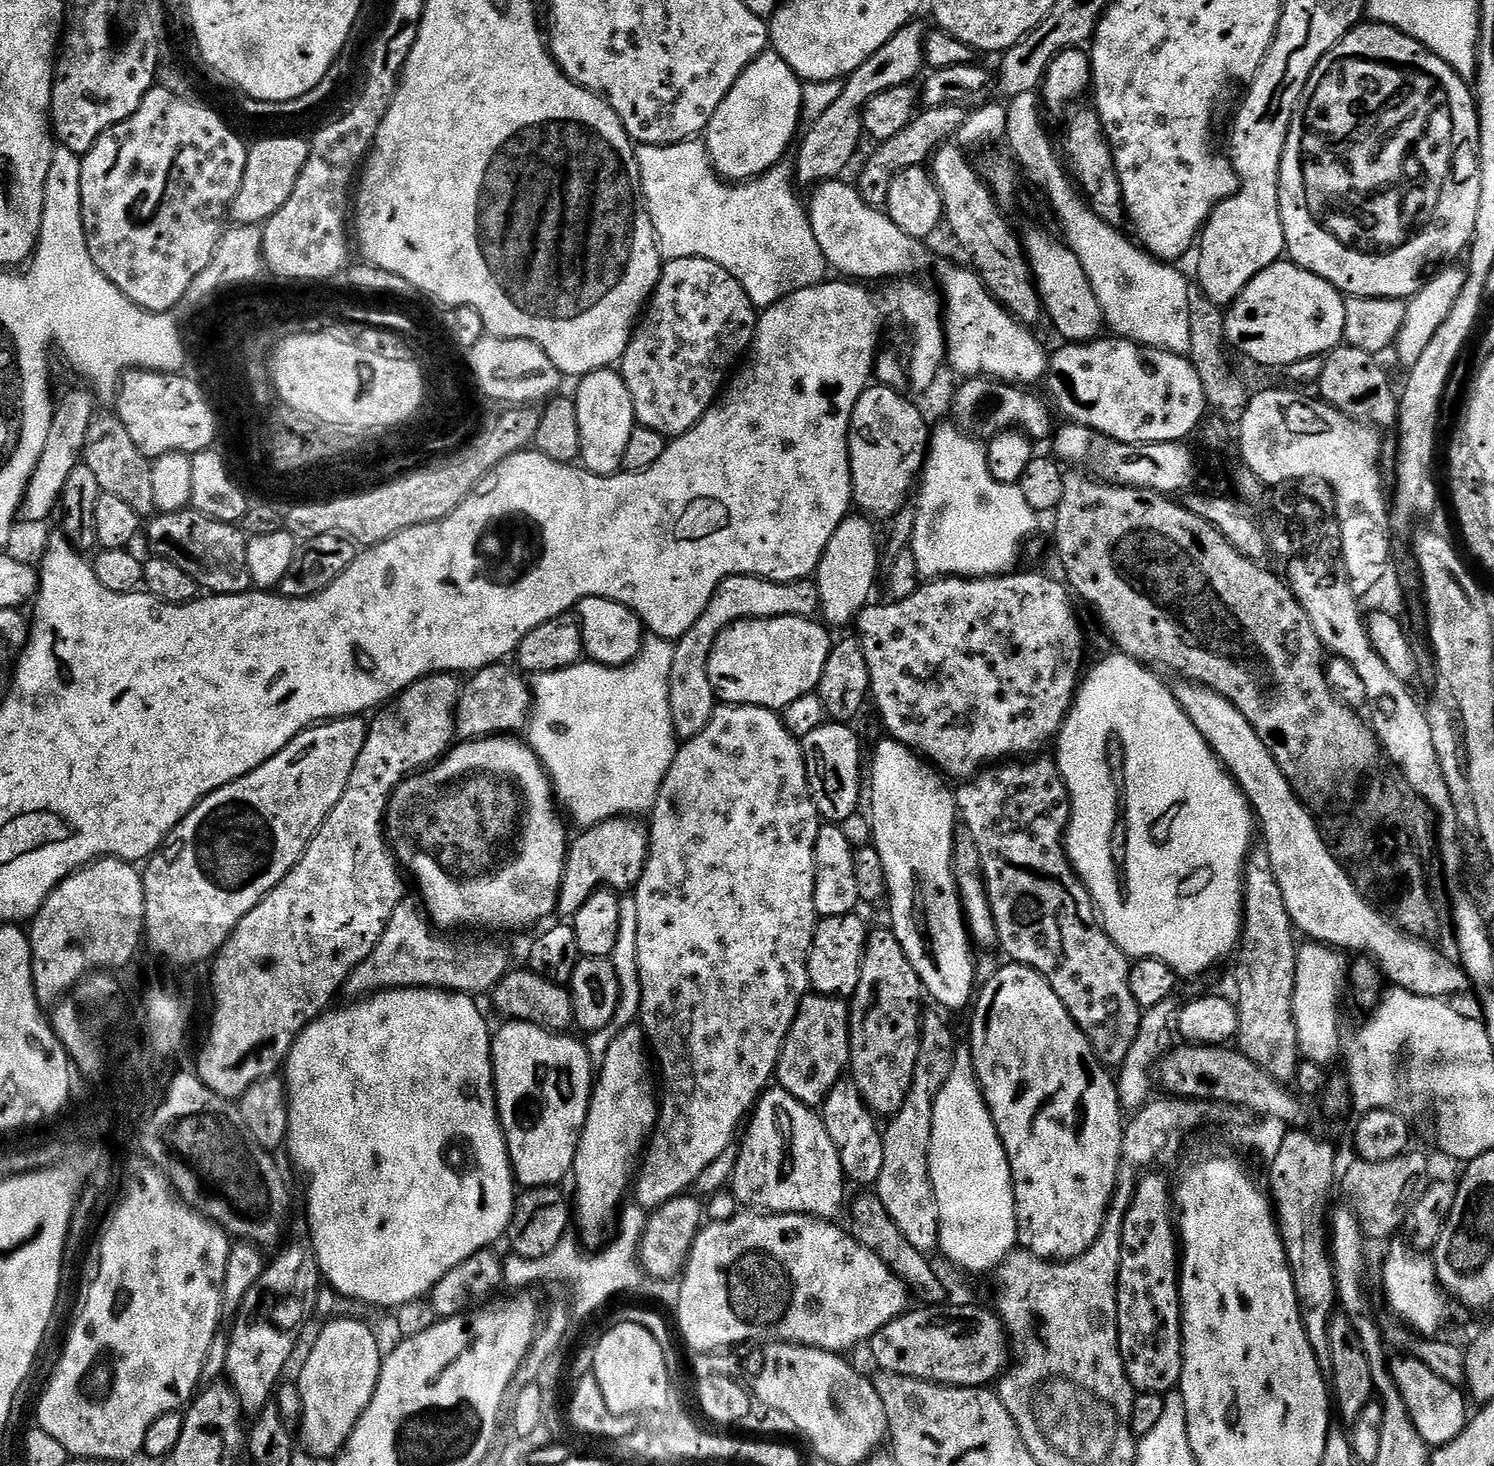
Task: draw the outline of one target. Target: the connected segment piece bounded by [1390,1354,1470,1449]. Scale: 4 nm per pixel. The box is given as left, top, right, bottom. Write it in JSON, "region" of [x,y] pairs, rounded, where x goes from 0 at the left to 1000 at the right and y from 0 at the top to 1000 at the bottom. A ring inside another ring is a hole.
{"region":[[[940,924],[938,928],[932,927],[930,932],[932,939],[938,951],[938,956],[941,956],[941,962],[944,962],[944,967],[946,970],[946,975],[952,978],[952,981],[959,988],[966,985],[973,984],[976,978],[979,978],[980,972],[984,968],[984,962],[980,958],[981,952],[975,945],[968,943],[944,924]]]}

